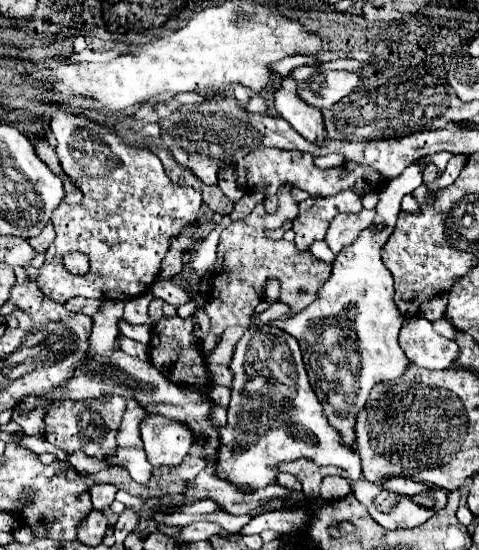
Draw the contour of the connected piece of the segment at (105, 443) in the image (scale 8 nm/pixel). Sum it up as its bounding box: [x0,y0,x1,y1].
[43,394,125,458]

